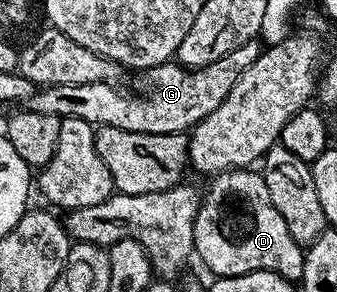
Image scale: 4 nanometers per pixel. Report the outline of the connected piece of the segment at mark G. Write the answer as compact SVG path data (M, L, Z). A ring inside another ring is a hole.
M254 39L238 46L238 50L230 50L230 54L218 58L218 62L210 62L210 66L189 70L176 62L160 64L157 68L150 68L139 73L140 89L137 92L127 92L126 89L120 88L121 86L106 82L82 82L78 86L49 84L41 87L27 100L26 108L27 111L38 114L54 114L59 116L61 120L82 118L82 122L90 122L94 126L101 128L114 126L118 130L137 132L138 134L187 133L195 128L201 120L206 119L211 112L218 110L218 106L222 106L226 94L230 94L230 90L234 90L234 82L238 82L238 78L242 78L242 74L246 74L246 70L250 70L250 66L254 66L254 62L258 62L261 51L261 41Z

